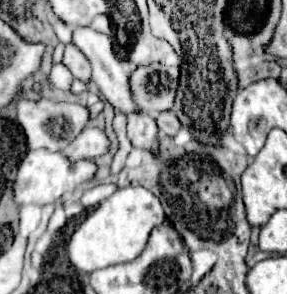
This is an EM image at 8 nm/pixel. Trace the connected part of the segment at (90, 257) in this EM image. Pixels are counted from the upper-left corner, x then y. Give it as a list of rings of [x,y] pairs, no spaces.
[[[141,186],[117,190],[111,198],[103,200],[73,232],[67,246],[69,260],[77,270],[92,272],[91,274],[93,270],[99,270],[111,264],[131,262],[147,246],[147,240],[153,228],[157,228],[163,222],[165,222],[165,212],[159,198],[153,192]]]

